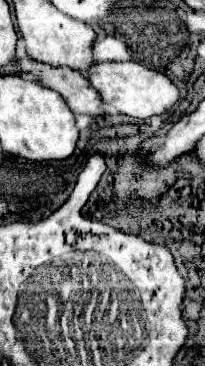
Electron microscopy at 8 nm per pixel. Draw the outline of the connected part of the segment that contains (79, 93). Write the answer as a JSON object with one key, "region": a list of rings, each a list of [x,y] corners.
{"region":[[[34,60],[32,64],[34,64],[34,72],[40,76],[40,84],[62,94],[68,106],[72,108],[72,112],[88,114],[96,118],[106,116],[106,112],[102,110],[102,98],[92,88],[86,76],[68,68],[52,68],[48,64],[38,64]]]}

